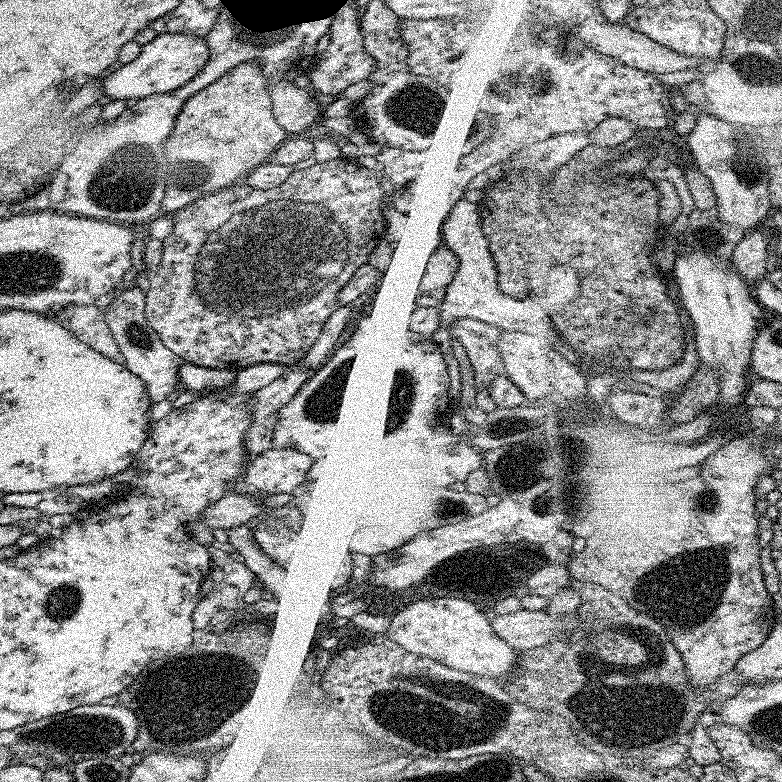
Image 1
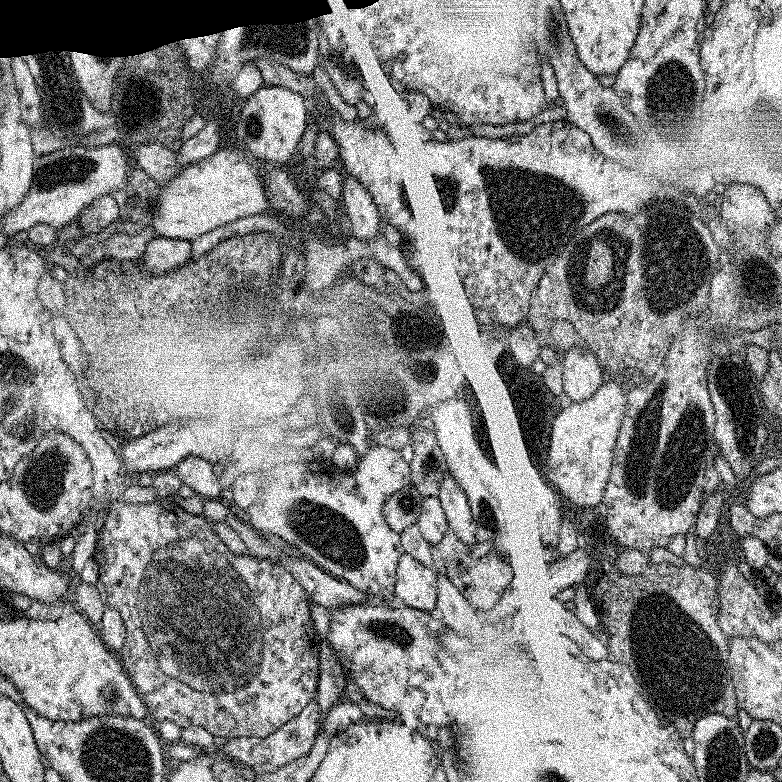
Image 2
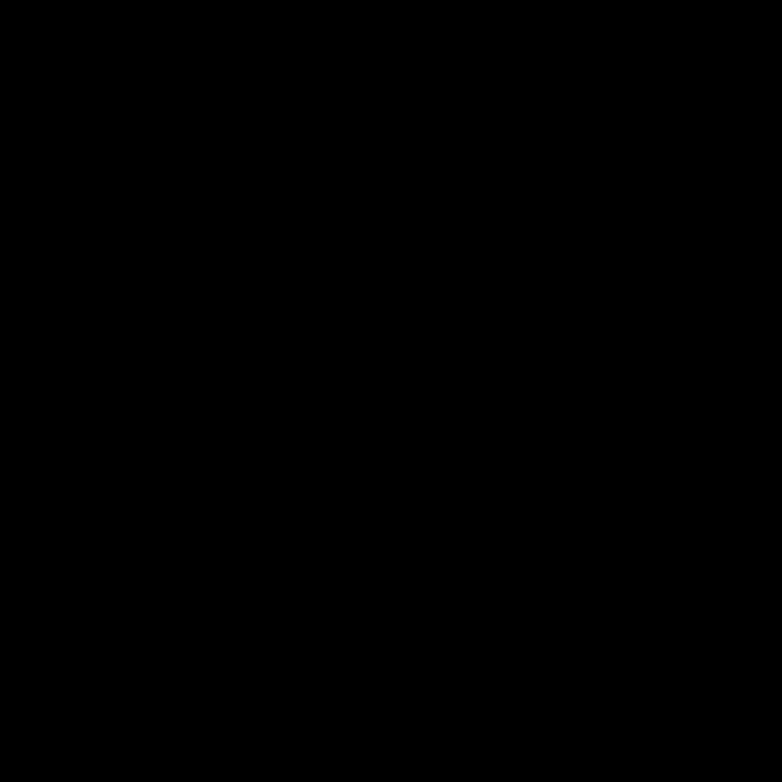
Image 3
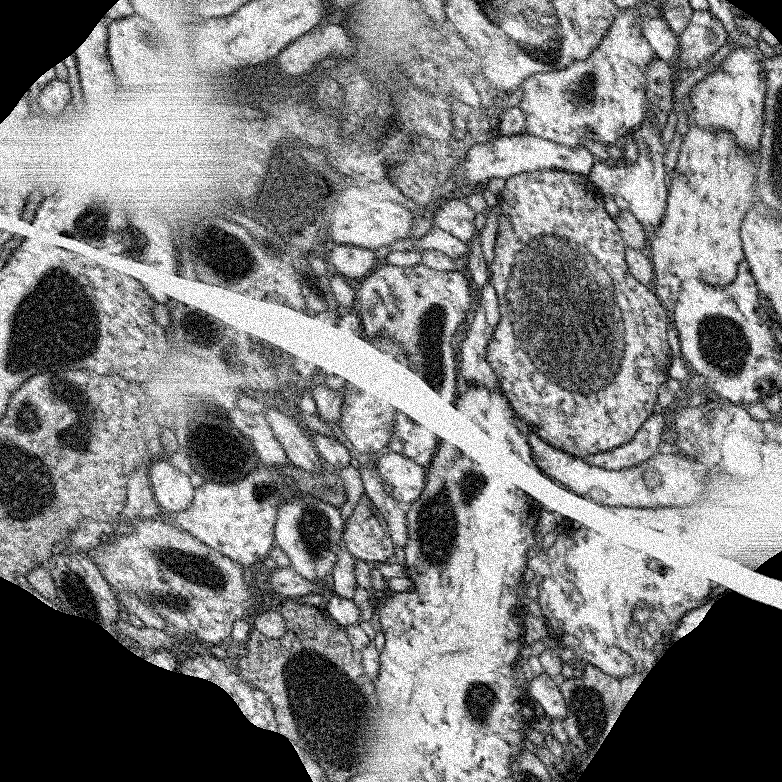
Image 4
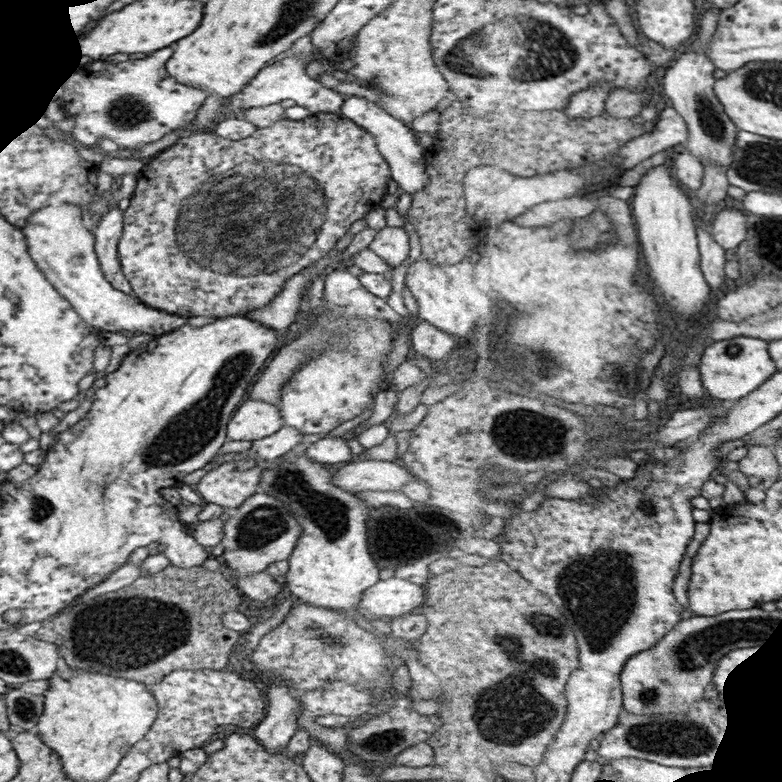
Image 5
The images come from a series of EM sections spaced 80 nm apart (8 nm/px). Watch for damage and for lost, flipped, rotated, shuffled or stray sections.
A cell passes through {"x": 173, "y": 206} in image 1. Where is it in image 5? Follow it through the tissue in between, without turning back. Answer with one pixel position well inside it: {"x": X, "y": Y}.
{"x": 254, "y": 15}

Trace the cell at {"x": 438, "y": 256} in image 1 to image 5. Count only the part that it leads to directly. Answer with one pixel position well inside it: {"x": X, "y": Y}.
{"x": 391, "y": 245}

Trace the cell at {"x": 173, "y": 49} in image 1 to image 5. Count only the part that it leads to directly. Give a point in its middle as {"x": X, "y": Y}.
{"x": 159, "y": 20}

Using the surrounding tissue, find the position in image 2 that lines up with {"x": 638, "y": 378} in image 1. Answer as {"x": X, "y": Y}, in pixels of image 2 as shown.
{"x": 288, "y": 279}

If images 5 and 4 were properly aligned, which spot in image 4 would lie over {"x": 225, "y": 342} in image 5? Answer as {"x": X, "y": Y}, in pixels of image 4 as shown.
{"x": 492, "y": 419}

